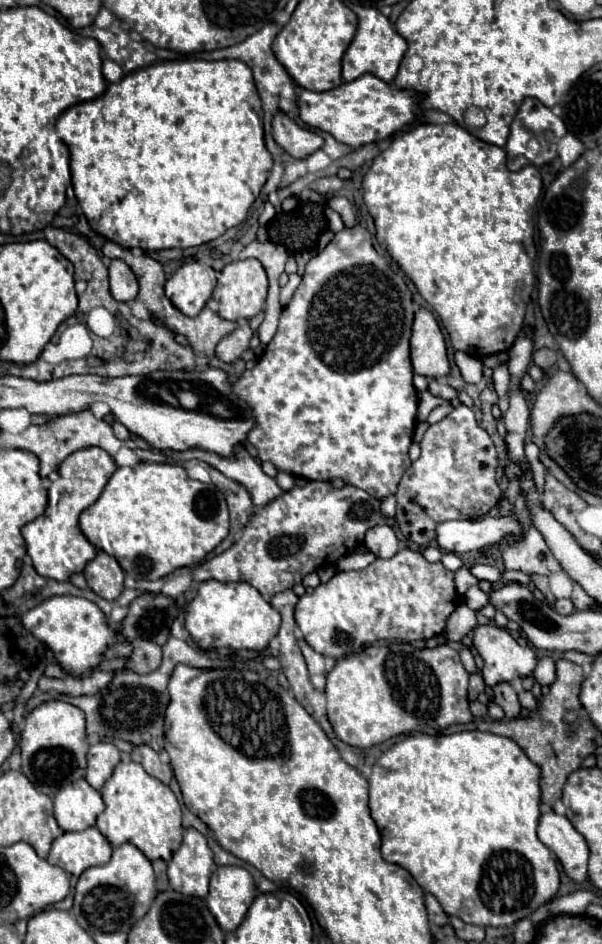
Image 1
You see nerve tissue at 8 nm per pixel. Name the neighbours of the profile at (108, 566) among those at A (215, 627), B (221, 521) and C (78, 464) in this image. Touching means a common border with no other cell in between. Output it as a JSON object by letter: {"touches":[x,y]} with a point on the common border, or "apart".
{"A":"apart","B":{"touches":[115,559]},"C":{"touches":[89,561]}}

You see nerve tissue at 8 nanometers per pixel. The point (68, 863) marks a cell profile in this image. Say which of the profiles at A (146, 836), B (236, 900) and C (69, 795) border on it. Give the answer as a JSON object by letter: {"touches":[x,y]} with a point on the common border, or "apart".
{"A":{"touches":[104,835]},"B":"apart","C":{"touches":[79,830]}}

